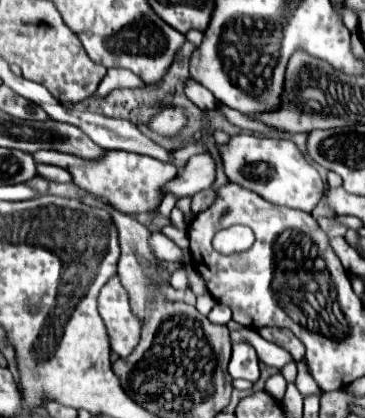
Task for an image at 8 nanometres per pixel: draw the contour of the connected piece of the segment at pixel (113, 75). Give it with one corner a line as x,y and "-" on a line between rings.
110,68
95,95
105,97
107,93
111,93
113,89
119,89
119,87
133,87
135,89
135,87
143,87
143,85
145,85
145,81
141,81
131,71
125,71
122,68

